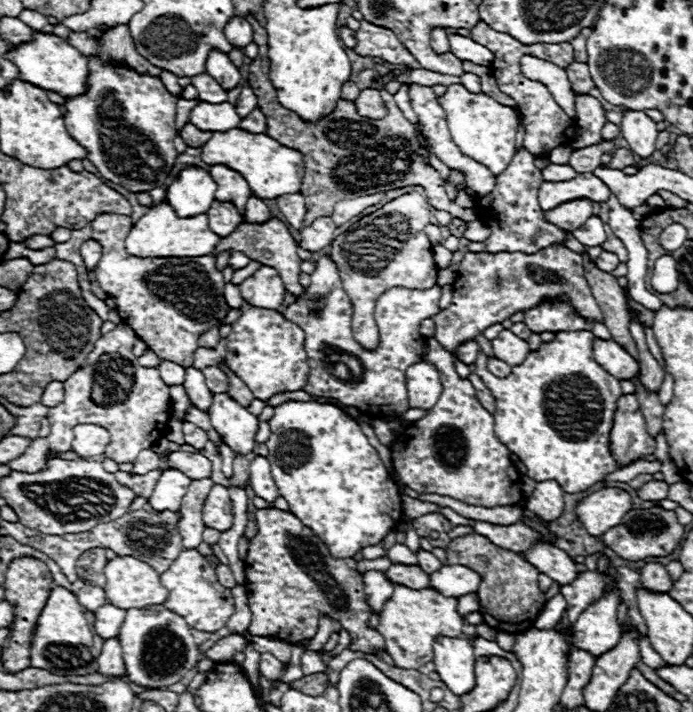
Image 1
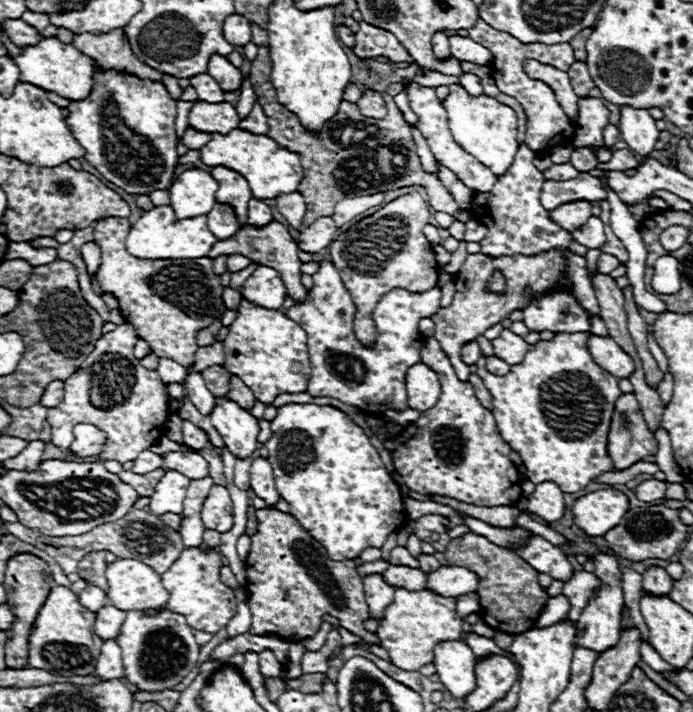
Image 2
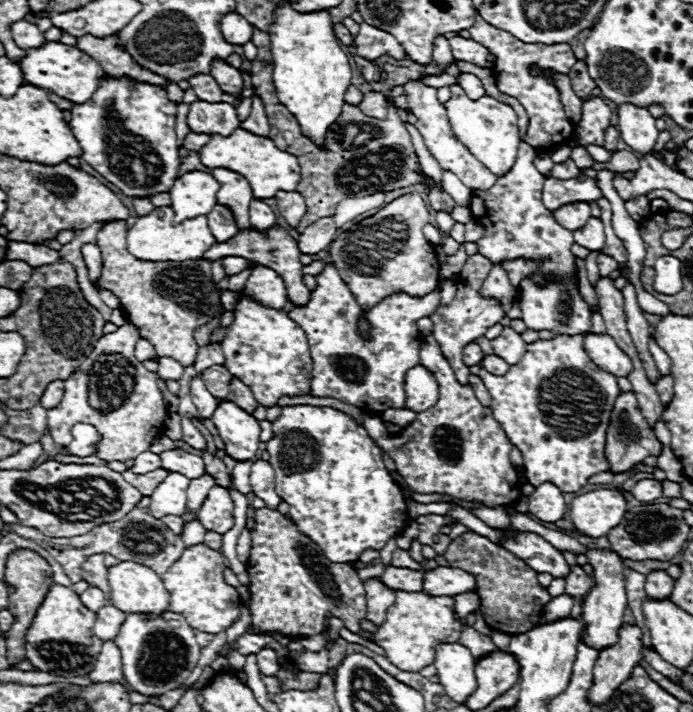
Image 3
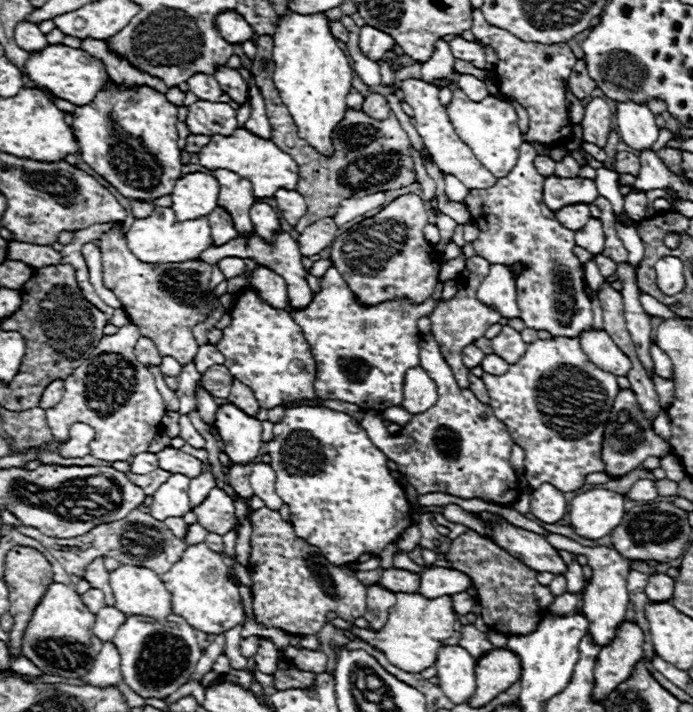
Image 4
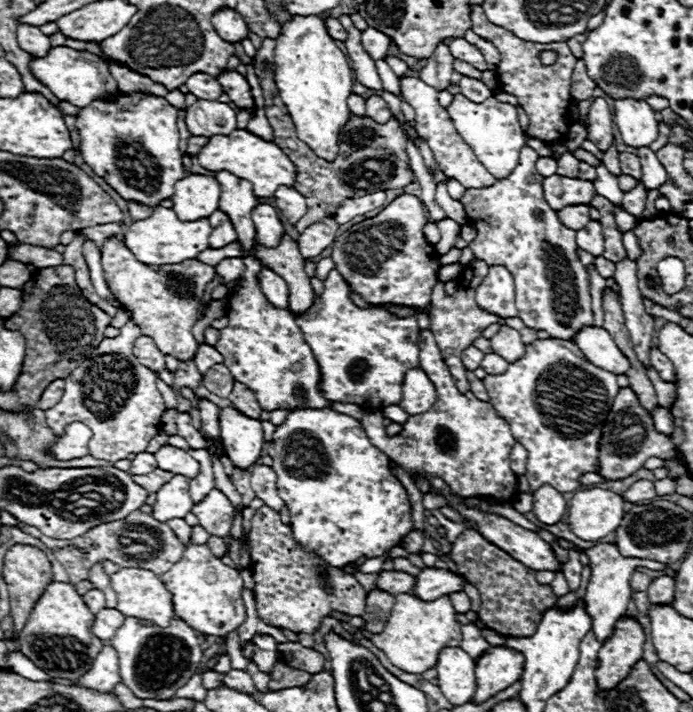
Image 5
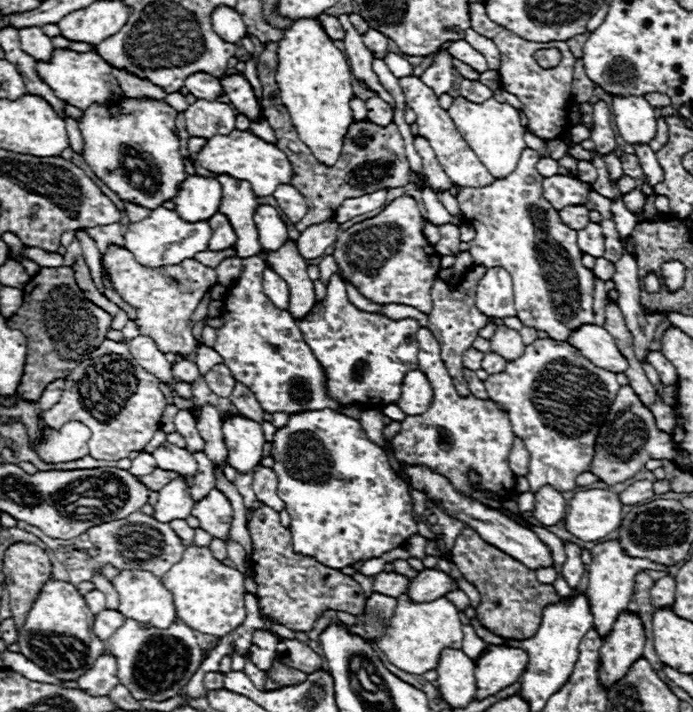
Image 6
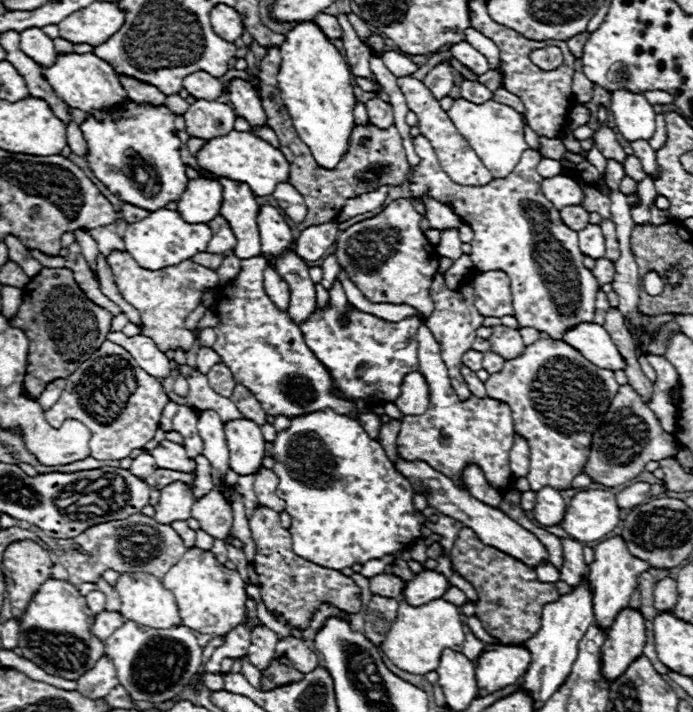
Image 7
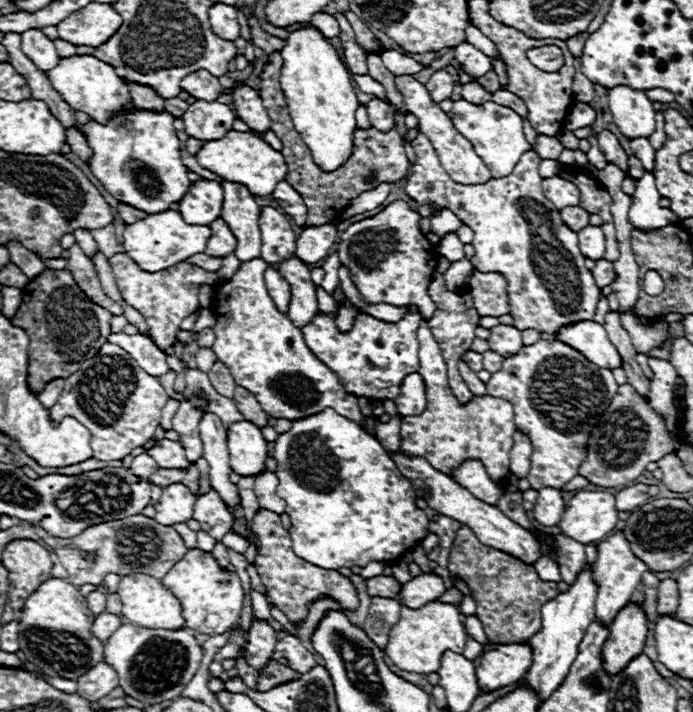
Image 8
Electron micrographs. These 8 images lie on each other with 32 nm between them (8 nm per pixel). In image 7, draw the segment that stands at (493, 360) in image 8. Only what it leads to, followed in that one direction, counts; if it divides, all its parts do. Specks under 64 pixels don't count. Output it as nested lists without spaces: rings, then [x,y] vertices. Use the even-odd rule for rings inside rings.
[[[486,352],[486,354],[484,354],[482,368],[484,368],[488,374],[498,372],[502,366],[504,366],[504,358],[502,358],[502,356],[498,356],[498,354],[494,354],[494,352]]]

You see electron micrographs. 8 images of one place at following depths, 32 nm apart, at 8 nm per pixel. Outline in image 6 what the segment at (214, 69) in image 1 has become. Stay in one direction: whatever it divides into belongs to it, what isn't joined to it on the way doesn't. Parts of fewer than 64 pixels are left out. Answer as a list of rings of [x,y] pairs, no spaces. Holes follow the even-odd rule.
[[[240,74],[222,76],[220,84],[240,114],[246,114],[250,120],[260,118],[260,104],[252,92],[252,86],[246,82],[244,76],[240,76]]]

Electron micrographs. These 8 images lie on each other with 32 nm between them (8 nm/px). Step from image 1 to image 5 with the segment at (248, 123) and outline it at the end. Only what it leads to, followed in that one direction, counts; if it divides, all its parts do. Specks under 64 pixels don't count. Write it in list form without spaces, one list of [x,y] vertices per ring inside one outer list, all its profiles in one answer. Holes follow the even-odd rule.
[[[248,66],[248,76],[246,78],[248,78],[248,84],[252,86],[252,98],[254,98],[254,106],[256,106],[256,112],[248,120],[246,130],[252,132],[252,134],[256,134],[256,136],[260,136],[260,138],[264,138],[264,140],[268,140],[268,142],[272,142],[274,140],[272,128],[268,126],[268,118],[264,116],[264,98],[262,98],[262,90],[258,86],[258,80],[254,76],[252,66]]]

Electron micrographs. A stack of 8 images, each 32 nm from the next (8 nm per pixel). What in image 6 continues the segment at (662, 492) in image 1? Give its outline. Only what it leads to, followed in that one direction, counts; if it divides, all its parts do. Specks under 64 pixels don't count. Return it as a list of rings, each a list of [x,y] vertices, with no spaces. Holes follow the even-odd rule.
[[[640,480],[634,482],[632,486],[628,486],[622,494],[622,504],[628,506],[638,506],[638,504],[646,504],[650,500],[654,500],[654,490],[652,490],[652,482],[648,480]]]

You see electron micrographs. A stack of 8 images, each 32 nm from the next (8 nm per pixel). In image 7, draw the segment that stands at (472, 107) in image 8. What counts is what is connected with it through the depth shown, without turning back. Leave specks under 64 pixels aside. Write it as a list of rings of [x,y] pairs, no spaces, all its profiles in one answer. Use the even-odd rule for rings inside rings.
[[[456,98],[452,108],[448,110],[448,116],[452,118],[458,132],[474,148],[474,152],[478,156],[484,156],[484,164],[493,178],[508,176],[514,170],[514,166],[518,164],[522,152],[528,148],[528,144],[524,142],[522,116],[506,104],[498,104],[494,100],[488,100],[486,104],[474,104],[464,98]]]

